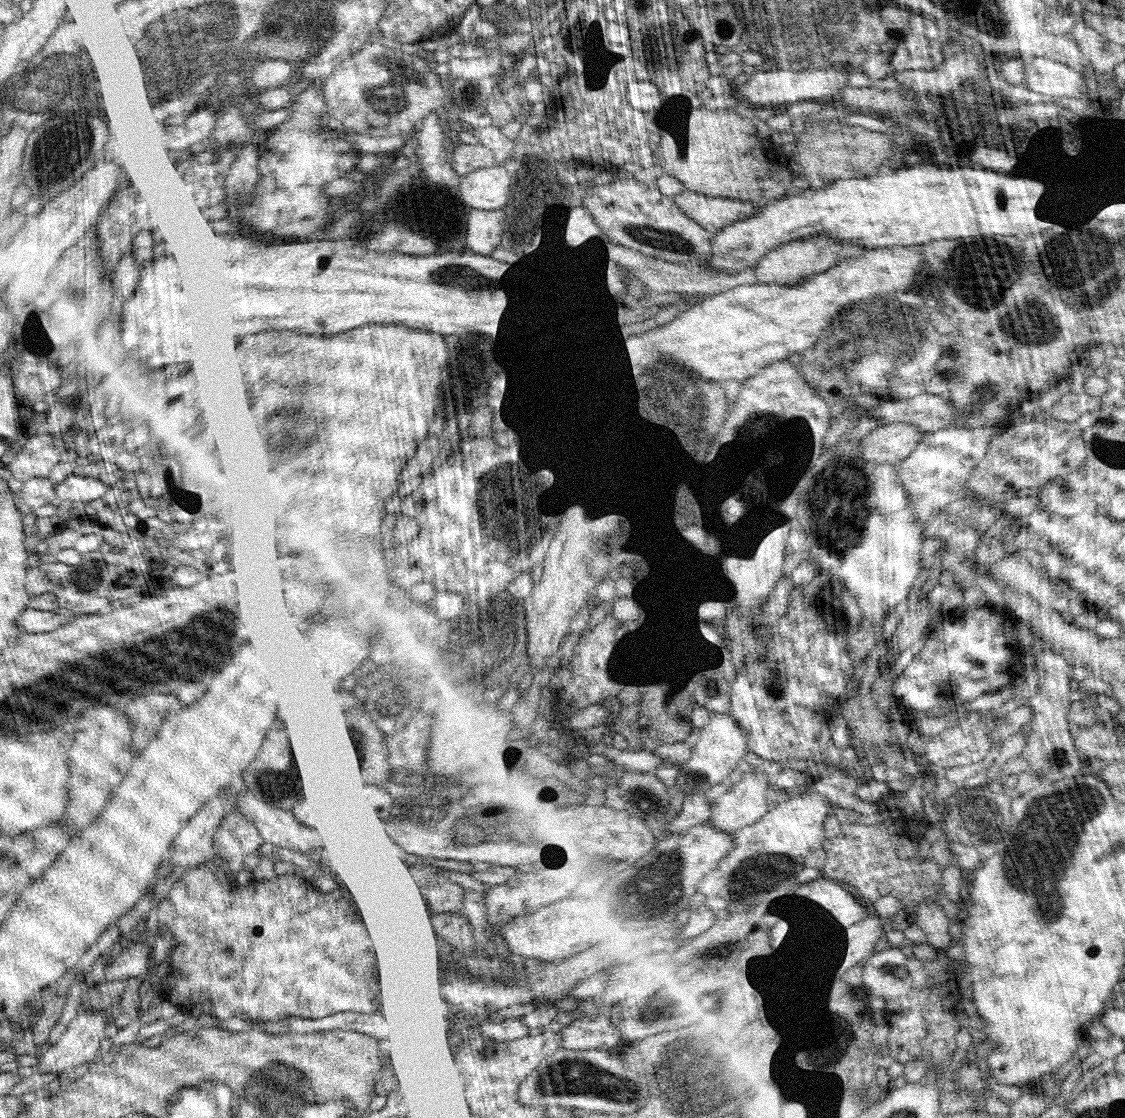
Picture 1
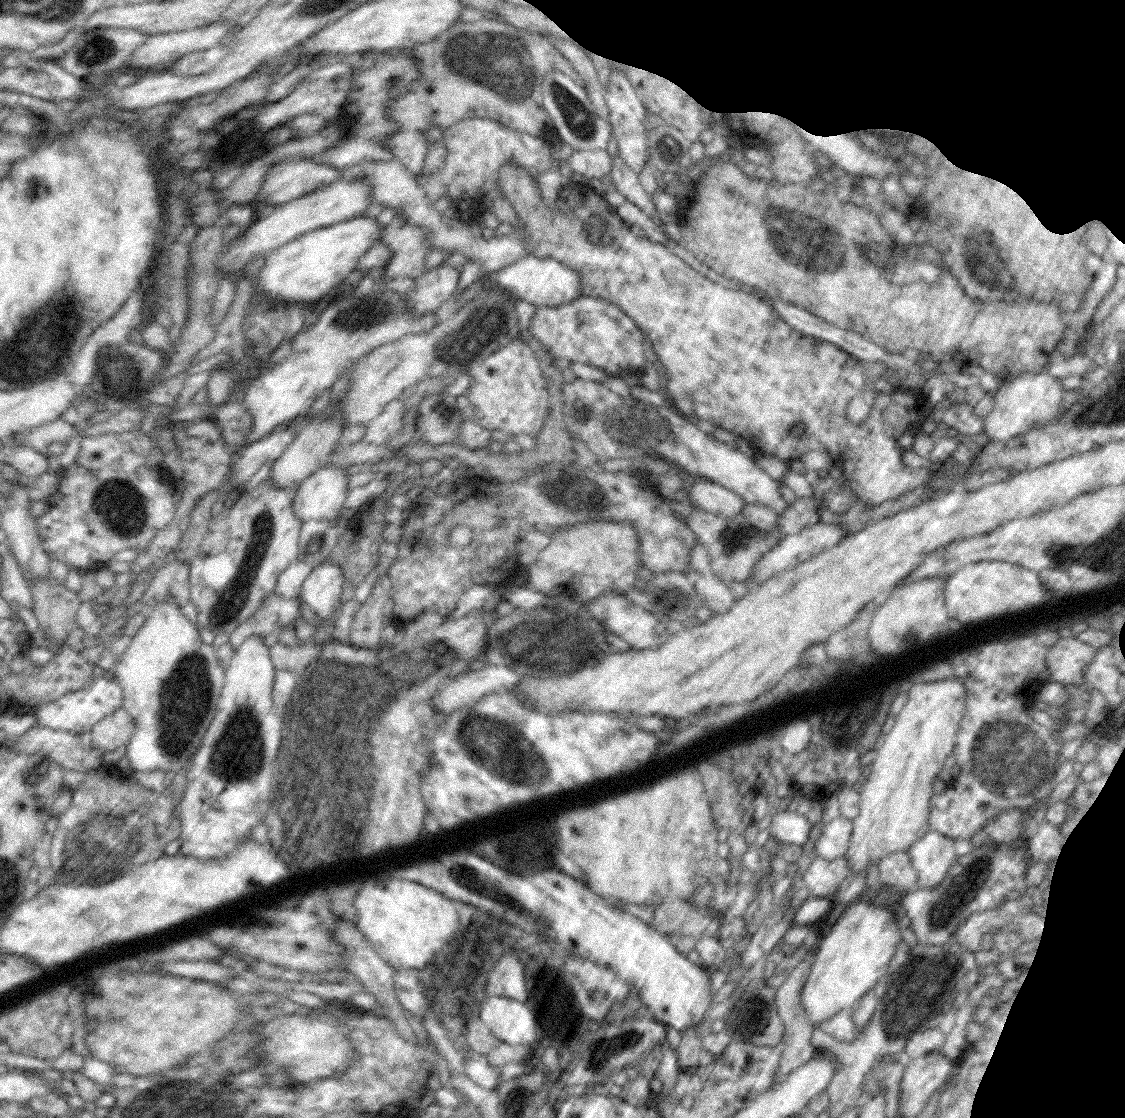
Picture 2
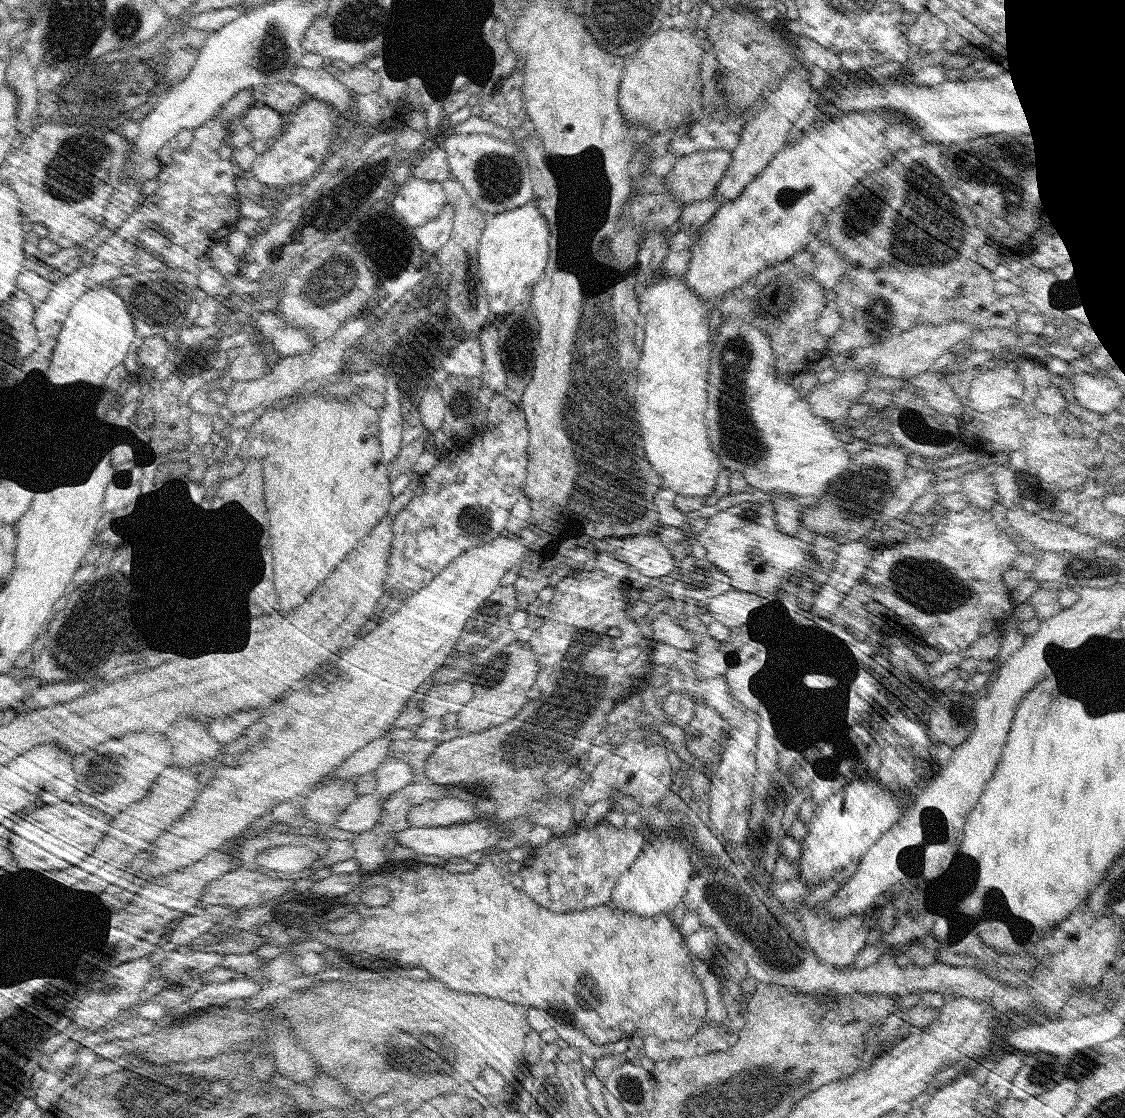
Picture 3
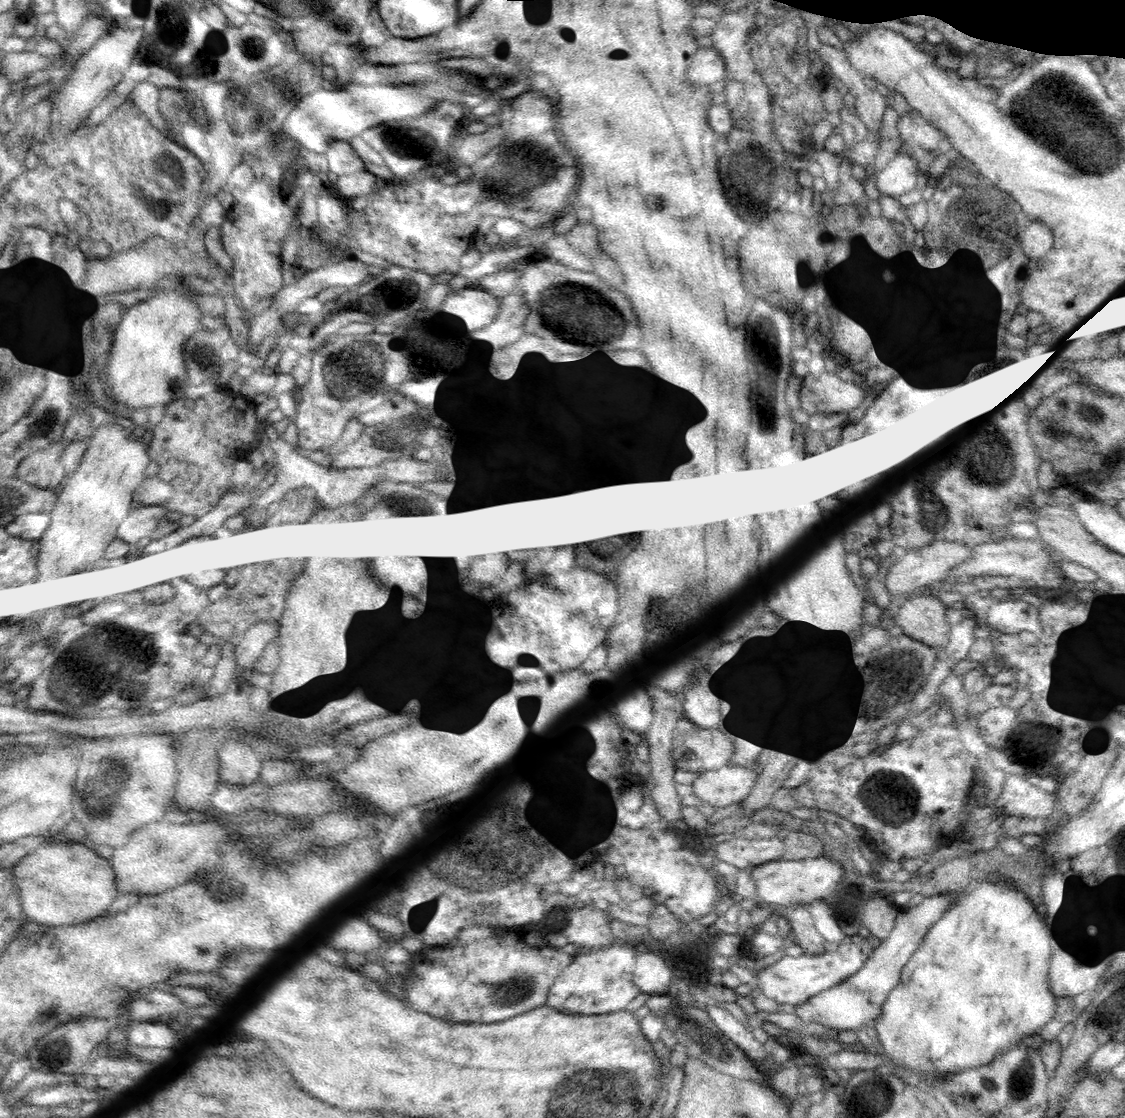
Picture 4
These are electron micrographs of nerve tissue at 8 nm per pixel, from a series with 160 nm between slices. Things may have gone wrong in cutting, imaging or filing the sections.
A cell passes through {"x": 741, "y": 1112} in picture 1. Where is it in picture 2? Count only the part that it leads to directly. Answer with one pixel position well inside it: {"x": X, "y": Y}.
{"x": 407, "y": 21}

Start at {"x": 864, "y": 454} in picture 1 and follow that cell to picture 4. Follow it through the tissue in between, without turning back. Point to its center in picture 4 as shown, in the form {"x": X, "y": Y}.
{"x": 920, "y": 566}

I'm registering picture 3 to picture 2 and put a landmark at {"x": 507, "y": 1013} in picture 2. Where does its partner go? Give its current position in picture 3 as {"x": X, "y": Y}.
{"x": 427, "y": 213}

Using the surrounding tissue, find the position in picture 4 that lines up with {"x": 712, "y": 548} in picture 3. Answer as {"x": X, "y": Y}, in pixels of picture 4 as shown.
{"x": 712, "y": 728}

